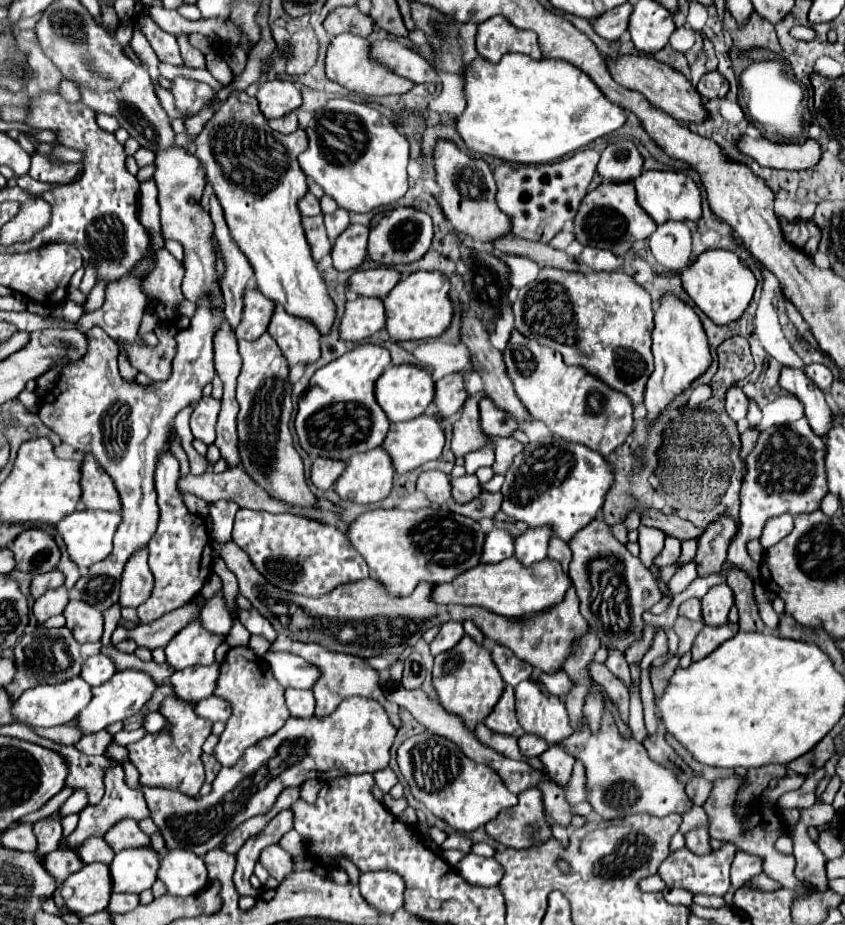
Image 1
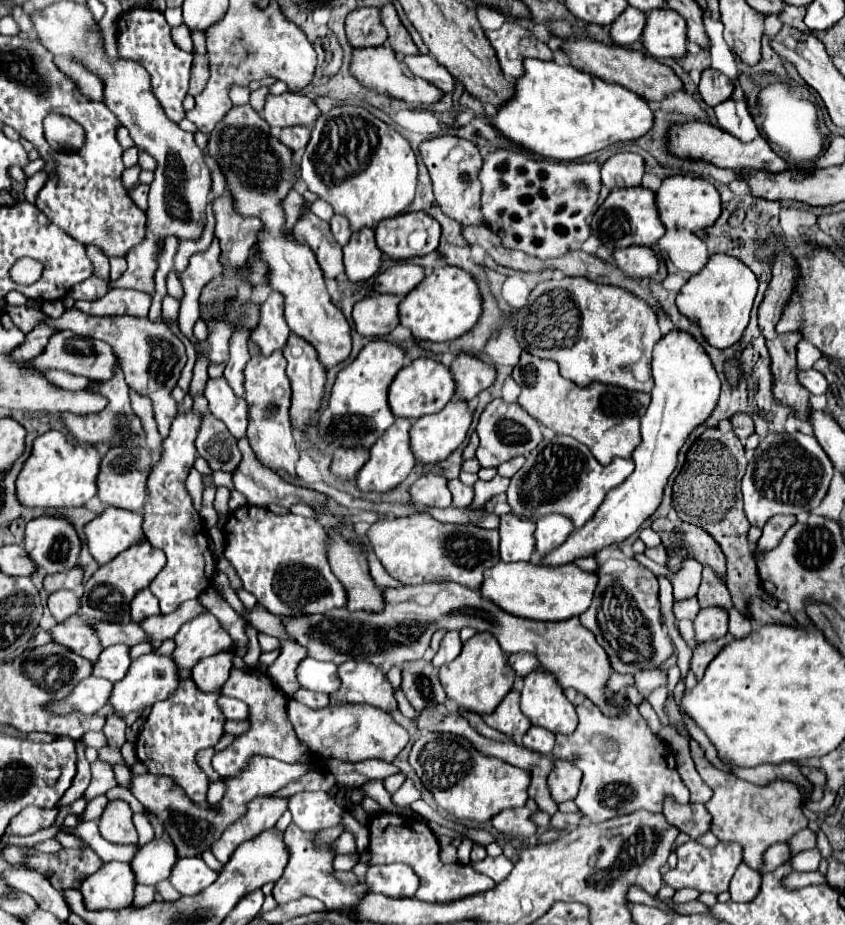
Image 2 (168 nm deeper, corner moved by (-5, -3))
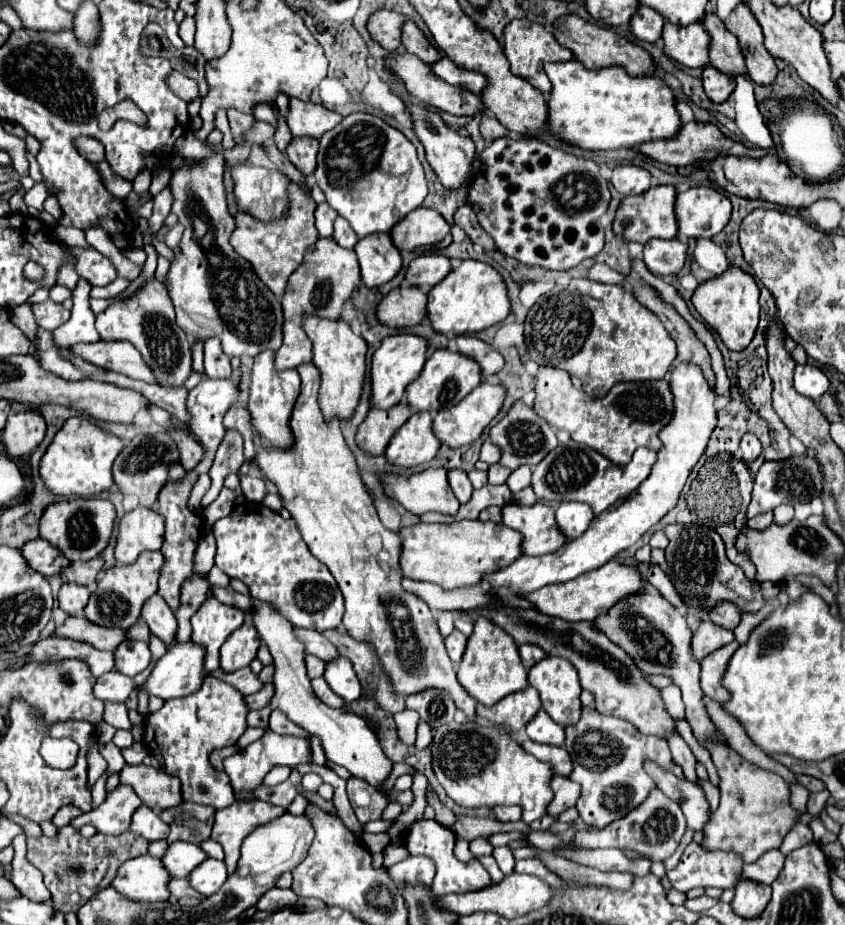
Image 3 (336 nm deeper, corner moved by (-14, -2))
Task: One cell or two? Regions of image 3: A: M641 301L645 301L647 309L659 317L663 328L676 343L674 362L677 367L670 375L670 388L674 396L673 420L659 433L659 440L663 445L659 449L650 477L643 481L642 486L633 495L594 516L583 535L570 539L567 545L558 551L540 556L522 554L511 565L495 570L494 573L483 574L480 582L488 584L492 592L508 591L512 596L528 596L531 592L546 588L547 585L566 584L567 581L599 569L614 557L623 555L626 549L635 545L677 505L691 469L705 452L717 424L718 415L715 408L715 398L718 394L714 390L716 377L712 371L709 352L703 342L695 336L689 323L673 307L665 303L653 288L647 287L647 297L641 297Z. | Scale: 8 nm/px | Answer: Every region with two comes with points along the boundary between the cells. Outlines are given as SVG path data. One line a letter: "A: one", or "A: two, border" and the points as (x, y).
A: two, border (677, 365), (679, 363), (694, 364), (702, 373), (706, 383), (713, 389)

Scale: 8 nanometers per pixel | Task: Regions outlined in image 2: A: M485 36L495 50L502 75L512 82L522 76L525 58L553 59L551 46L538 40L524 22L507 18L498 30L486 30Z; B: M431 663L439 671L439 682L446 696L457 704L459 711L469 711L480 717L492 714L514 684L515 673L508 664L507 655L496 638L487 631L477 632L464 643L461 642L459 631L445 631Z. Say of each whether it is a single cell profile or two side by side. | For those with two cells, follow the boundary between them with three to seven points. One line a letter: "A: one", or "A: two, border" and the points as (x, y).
A: one
B: two, border (463, 643), (457, 655), (438, 669)

